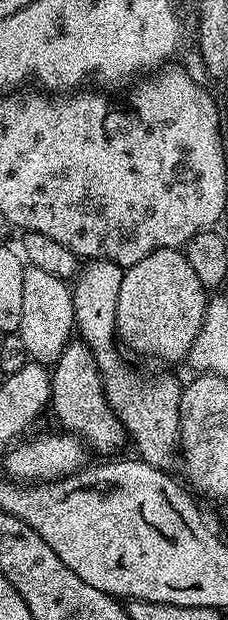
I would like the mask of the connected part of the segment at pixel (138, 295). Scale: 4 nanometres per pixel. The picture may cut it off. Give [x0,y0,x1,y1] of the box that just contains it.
[117,248,207,361]

